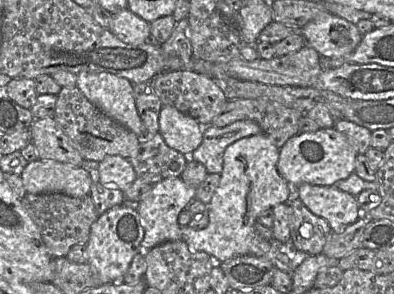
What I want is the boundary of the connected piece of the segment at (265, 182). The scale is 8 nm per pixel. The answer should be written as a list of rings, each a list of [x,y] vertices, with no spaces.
[[[264,133],[251,135],[242,138],[230,144],[224,151],[223,170],[220,174],[219,185],[207,205],[207,213],[209,217],[208,225],[200,230],[195,230],[187,226],[181,227],[182,240],[195,251],[204,251],[208,253],[216,262],[223,263],[234,257],[242,255],[254,255],[266,258],[273,265],[282,271],[293,274],[299,266],[294,266],[294,253],[282,253],[263,238],[256,230],[255,223],[258,215],[280,203],[290,203],[290,199],[294,196],[293,187],[280,175],[277,169],[280,148],[278,148],[272,140]]]

